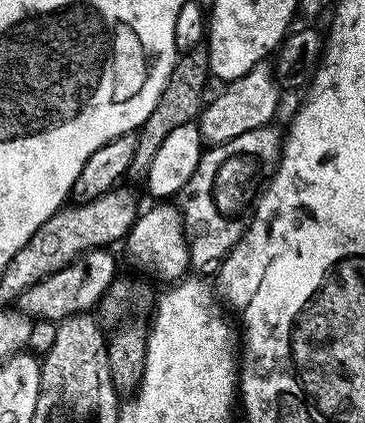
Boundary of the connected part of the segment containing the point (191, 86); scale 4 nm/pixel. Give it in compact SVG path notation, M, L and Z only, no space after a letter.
M199 42L199 44L191 47L184 56L182 53L176 59L169 82L166 83L165 90L162 91L157 106L153 108L149 118L145 120L136 133L138 138L137 149L136 153L133 154L133 160L130 162L129 170L127 171L129 180L144 181L147 177L149 165L153 162L153 157L157 154L158 147L161 146L162 142L165 142L166 135L181 125L192 123L198 117L203 108L201 103L202 90L209 76L210 68L208 66L206 43Z

